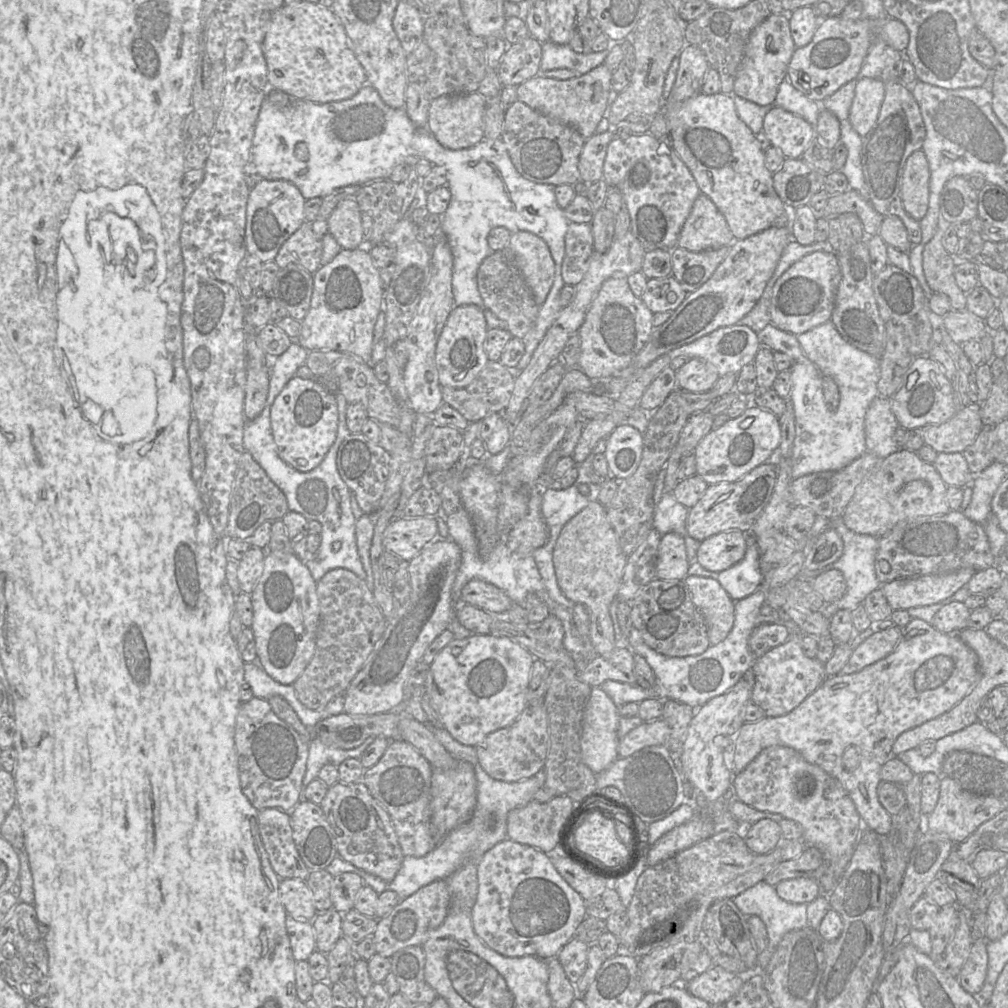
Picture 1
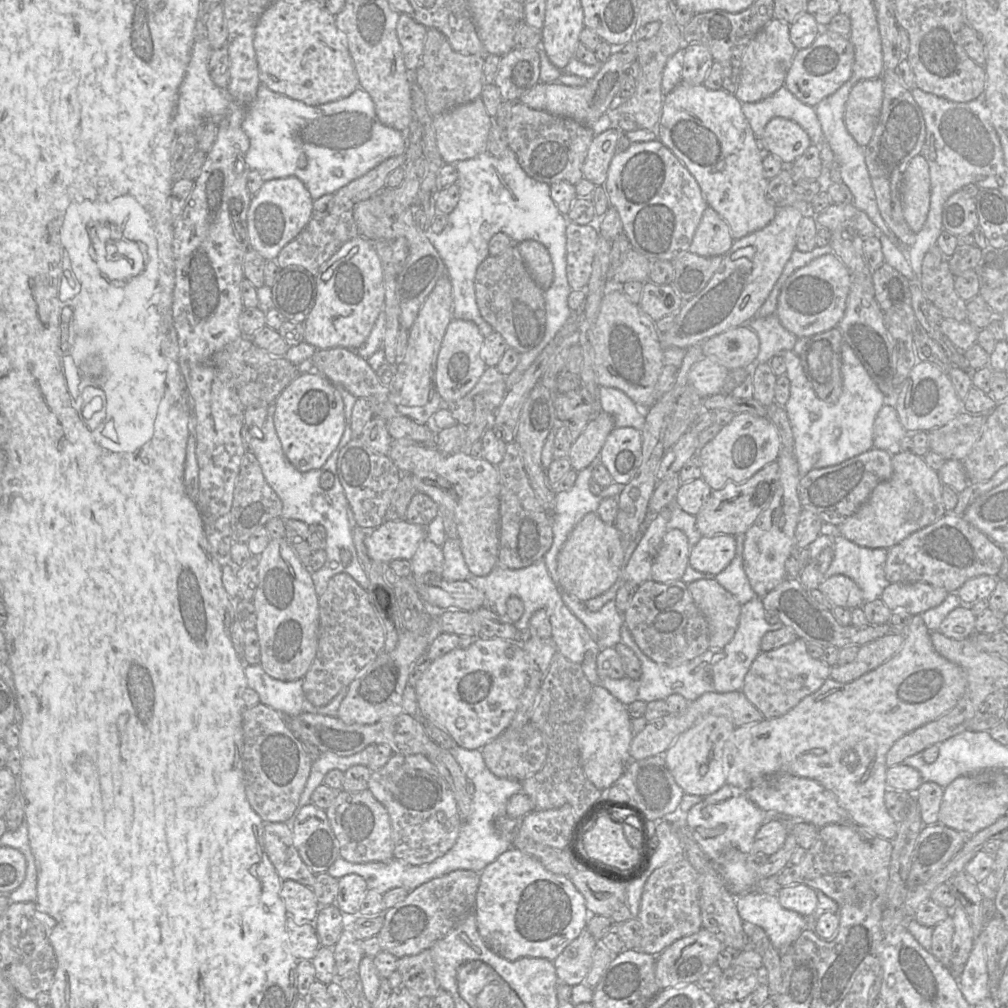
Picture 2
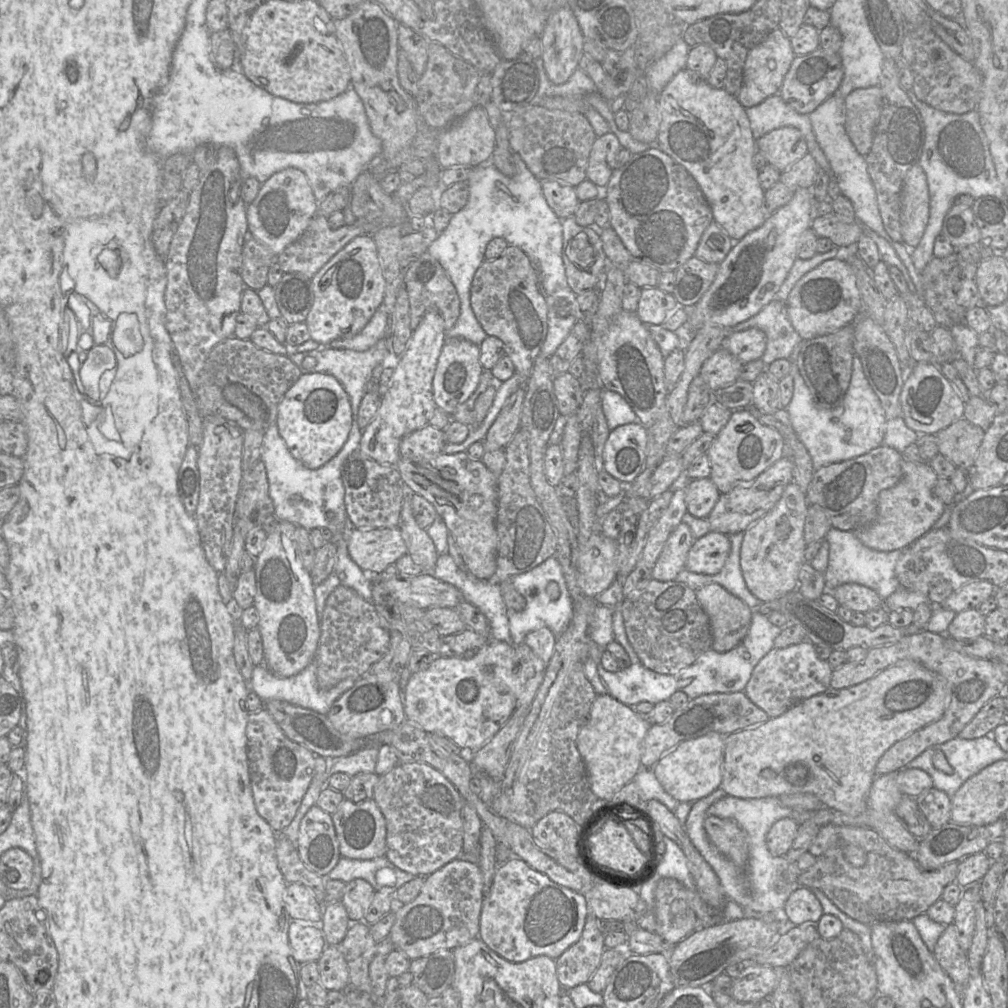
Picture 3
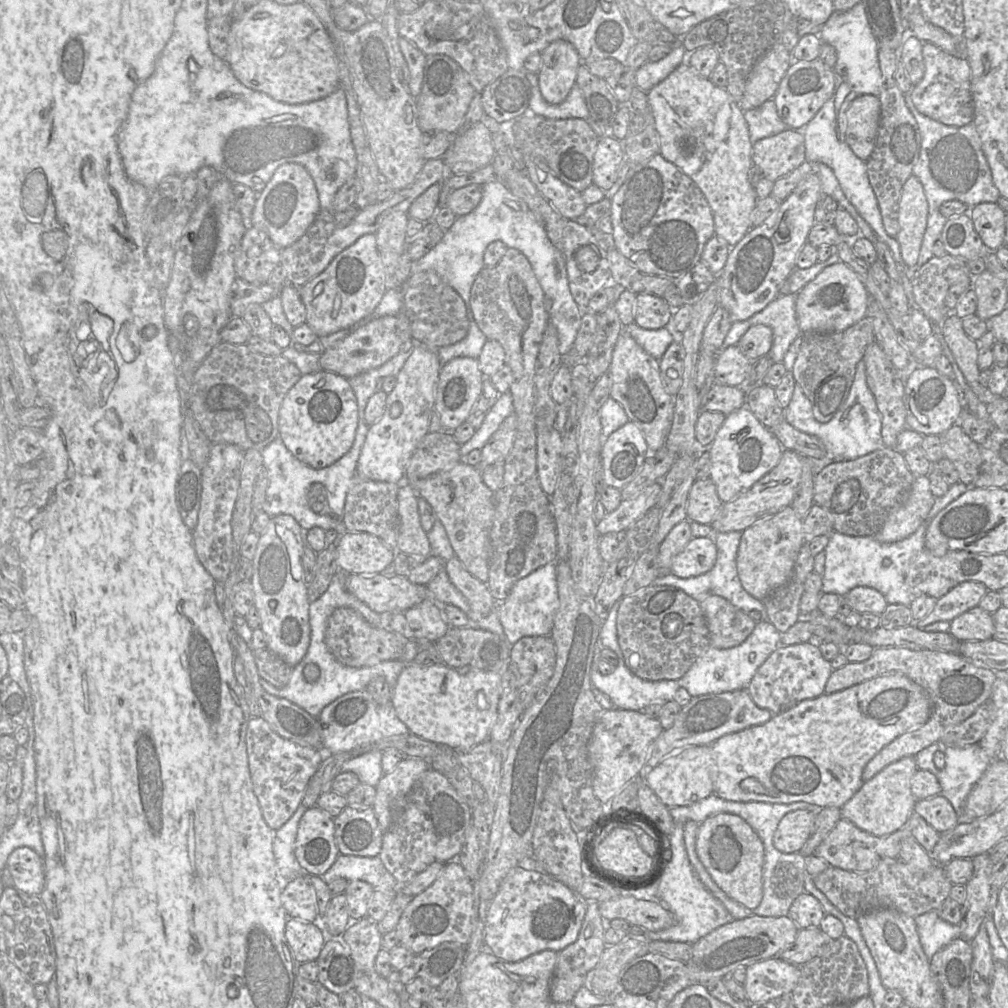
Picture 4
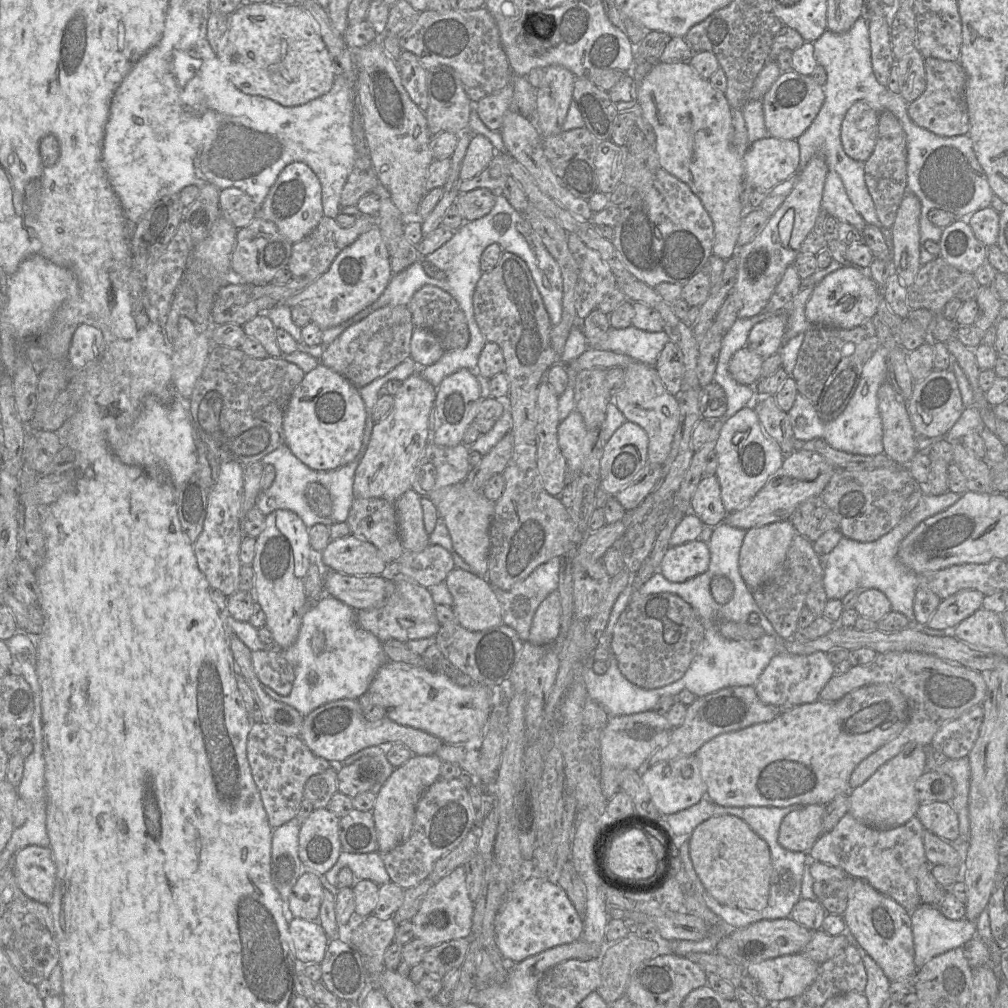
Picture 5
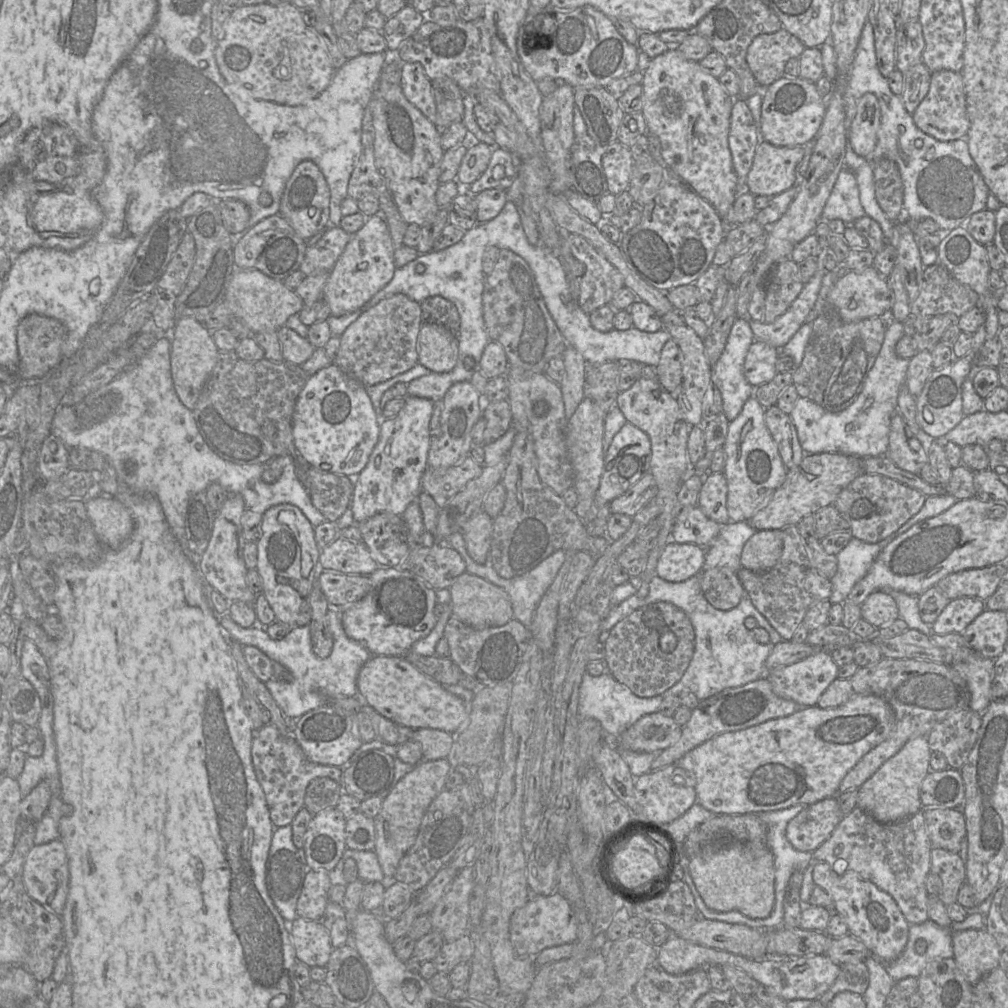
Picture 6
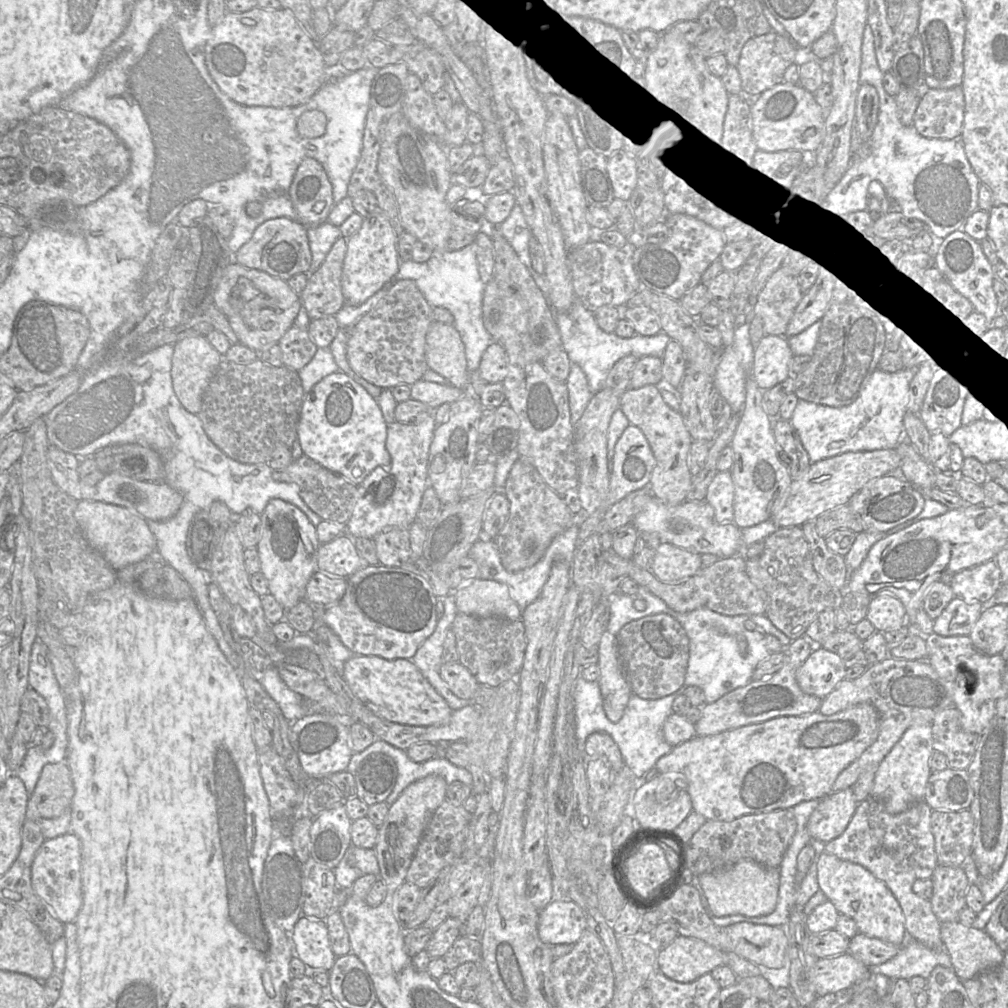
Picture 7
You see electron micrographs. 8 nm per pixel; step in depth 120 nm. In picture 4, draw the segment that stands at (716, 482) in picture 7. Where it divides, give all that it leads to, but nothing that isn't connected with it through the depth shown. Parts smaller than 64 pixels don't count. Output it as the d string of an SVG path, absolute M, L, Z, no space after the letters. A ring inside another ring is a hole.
M710 478L696 479L688 494L687 519L711 525L722 505L713 481Z

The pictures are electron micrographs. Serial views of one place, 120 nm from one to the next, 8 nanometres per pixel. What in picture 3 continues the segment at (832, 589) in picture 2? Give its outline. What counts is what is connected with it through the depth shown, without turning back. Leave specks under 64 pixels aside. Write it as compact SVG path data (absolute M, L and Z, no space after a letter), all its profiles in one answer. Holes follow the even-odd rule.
M855 583L842 584L831 592L838 604L863 614L884 606L884 601L872 589Z

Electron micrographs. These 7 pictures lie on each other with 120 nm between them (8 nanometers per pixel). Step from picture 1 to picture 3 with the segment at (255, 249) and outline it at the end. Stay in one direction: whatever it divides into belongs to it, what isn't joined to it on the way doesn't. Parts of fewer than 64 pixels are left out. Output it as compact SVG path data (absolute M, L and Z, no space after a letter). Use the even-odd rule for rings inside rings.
M286 168L264 182L254 201L247 206L249 236L278 256L300 237L317 212L318 202L304 172L297 168Z

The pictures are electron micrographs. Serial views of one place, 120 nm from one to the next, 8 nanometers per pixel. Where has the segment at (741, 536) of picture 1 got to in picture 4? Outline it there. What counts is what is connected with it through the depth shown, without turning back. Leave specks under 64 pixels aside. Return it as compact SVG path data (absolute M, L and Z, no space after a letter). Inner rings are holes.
M713 536L692 537L685 548L673 558L669 572L679 578L699 576L710 571L714 567L716 559L717 547Z

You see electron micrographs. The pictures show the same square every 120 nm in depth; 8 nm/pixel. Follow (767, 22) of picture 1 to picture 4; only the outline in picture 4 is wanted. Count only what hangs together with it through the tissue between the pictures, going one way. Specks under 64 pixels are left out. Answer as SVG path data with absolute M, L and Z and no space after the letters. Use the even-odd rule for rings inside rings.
M781 42L775 43L753 66L739 107L746 111L772 99L792 62L792 53Z

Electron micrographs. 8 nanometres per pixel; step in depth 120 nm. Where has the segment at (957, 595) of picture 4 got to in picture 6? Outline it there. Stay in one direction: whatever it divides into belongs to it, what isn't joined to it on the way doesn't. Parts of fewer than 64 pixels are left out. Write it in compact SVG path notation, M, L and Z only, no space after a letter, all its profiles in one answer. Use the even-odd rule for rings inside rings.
M979 598L951 600L932 624L932 630L938 635L961 633L985 609L985 601Z

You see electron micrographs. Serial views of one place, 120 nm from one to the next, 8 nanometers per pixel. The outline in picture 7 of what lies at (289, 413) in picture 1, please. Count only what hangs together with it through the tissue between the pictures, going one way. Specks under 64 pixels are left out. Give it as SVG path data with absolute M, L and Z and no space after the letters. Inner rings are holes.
M337 371L319 381L307 395L304 394L297 438L302 454L349 482L360 485L376 467L389 467L390 465L390 454L386 449L387 428L388 424L377 400L354 379Z

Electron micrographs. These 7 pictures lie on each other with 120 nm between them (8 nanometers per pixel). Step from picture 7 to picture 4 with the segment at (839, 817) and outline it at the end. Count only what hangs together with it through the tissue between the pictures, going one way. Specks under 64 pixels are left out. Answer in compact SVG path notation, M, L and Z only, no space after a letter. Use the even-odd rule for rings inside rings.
M794 810L786 813L774 832L774 847L783 853L799 852L812 833L814 822L813 810Z

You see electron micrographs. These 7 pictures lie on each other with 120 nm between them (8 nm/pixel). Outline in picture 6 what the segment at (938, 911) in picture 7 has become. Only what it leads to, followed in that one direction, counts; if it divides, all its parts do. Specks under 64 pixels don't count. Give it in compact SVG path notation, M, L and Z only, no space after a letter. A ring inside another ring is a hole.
M940 848L931 851L930 872L942 880L942 888L937 895L945 906L957 902L960 888L966 882L966 865L959 854Z

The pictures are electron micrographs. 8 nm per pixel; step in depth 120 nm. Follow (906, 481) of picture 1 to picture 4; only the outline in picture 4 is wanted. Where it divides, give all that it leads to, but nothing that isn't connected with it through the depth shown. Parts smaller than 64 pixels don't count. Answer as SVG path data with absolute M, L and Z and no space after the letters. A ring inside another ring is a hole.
M928 475L915 476L902 504L891 510L884 525L873 537L886 544L909 537L927 518L935 498Z

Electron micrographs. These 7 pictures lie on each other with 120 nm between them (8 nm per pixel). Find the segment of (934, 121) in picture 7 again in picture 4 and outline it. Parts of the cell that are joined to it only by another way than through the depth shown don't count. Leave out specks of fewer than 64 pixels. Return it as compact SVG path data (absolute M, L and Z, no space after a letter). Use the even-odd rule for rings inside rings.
M923 42L925 72L919 83L910 91L917 110L925 116L953 127L968 125L974 120L974 98L971 84L971 67L964 56L951 55L931 42Z

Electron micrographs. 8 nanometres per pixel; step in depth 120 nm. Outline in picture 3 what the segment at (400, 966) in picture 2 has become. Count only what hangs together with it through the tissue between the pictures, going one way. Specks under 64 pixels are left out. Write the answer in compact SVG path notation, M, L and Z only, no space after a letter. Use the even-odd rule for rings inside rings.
M439 949L428 956L411 960L412 985L427 997L441 996L452 985L455 960L451 949Z

